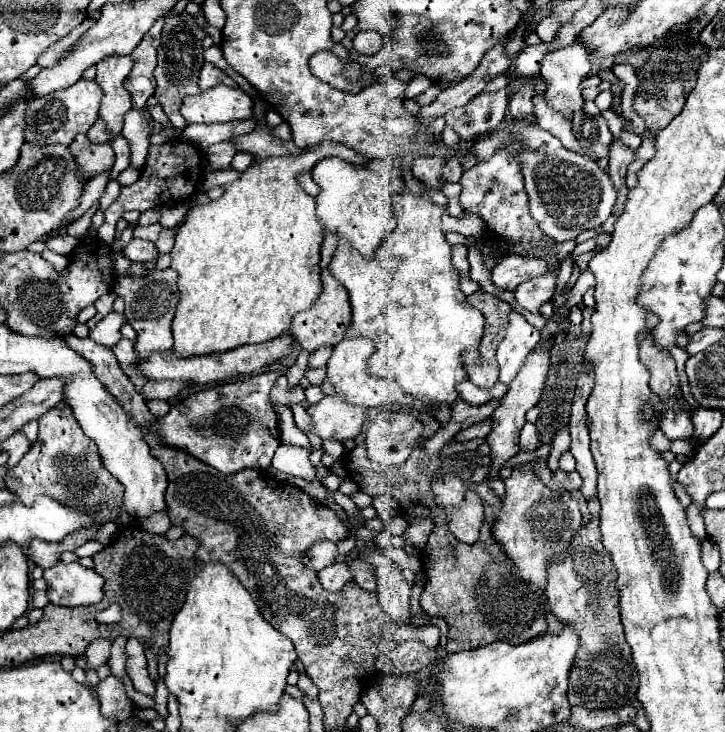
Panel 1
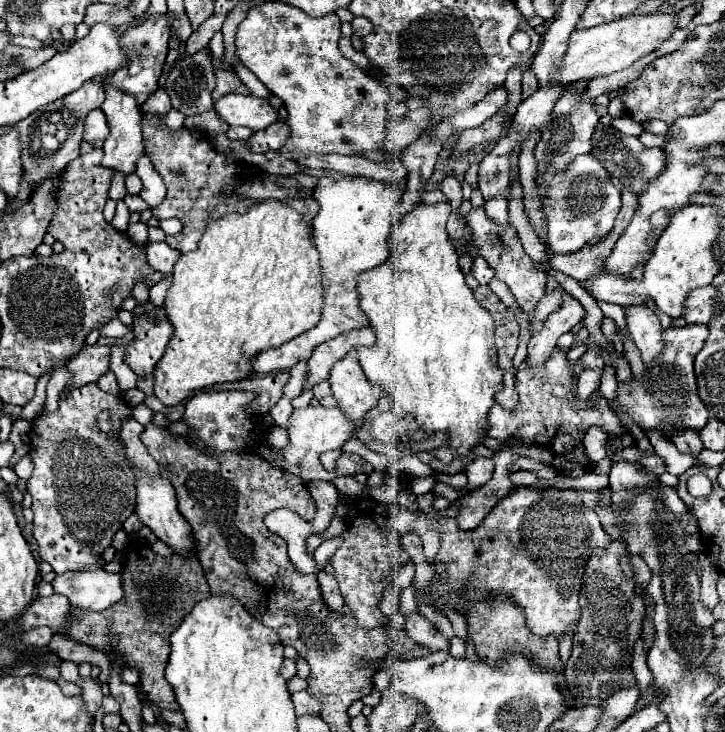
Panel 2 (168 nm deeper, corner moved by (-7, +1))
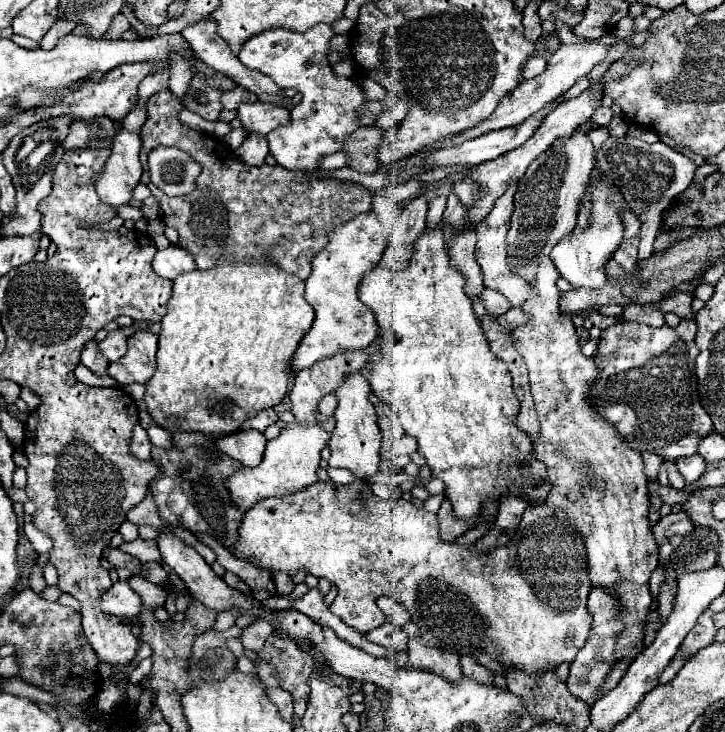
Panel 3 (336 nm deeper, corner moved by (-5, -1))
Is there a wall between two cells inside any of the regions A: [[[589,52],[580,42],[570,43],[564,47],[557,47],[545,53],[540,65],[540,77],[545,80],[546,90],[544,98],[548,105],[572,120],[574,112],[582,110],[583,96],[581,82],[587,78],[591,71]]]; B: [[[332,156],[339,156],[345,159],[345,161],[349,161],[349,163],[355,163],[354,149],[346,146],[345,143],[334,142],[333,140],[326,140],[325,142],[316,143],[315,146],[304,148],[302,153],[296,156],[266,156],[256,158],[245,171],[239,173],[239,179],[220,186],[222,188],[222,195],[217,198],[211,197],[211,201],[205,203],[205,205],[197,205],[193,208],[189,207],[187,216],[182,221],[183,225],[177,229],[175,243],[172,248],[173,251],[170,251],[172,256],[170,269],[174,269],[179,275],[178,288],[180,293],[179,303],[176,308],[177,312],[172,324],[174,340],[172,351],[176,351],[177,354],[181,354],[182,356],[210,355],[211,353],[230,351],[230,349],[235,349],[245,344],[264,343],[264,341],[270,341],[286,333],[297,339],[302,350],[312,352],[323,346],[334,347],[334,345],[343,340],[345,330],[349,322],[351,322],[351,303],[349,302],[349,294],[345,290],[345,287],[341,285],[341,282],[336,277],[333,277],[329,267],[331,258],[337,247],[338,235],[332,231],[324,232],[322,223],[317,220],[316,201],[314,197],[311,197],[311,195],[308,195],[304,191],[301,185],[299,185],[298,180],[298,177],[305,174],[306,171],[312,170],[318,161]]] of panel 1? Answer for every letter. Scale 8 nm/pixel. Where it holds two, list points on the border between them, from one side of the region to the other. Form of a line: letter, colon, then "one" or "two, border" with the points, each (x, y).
A: one
B: two, border (324, 232), (319, 250), (320, 293), (307, 309), (300, 310), (291, 319), (288, 332)

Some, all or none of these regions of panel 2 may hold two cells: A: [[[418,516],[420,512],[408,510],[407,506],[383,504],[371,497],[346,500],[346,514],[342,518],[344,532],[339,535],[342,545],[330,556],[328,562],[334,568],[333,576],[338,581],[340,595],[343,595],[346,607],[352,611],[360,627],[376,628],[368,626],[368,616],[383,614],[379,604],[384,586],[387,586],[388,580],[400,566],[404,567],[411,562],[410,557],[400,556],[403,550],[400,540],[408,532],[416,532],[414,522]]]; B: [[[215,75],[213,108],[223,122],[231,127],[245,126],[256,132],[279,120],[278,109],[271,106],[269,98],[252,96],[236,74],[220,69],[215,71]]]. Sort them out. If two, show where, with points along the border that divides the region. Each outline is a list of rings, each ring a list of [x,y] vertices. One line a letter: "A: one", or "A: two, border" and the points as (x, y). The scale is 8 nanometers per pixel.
A: one
B: two, border (250, 94), (225, 93), (215, 103)

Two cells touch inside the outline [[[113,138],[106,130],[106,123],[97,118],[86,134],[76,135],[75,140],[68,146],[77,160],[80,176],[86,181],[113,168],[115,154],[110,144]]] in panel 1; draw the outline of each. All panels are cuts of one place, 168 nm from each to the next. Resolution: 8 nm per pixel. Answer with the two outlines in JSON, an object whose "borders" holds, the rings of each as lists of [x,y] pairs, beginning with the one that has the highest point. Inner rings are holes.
{"borders":[[[[97,118],[92,127],[86,133],[89,142],[91,143],[110,143],[114,136],[106,130],[106,123],[102,122],[101,118]]],[[[78,134],[68,147],[86,181],[113,168],[115,154],[110,143],[91,143],[86,134]]]]}

